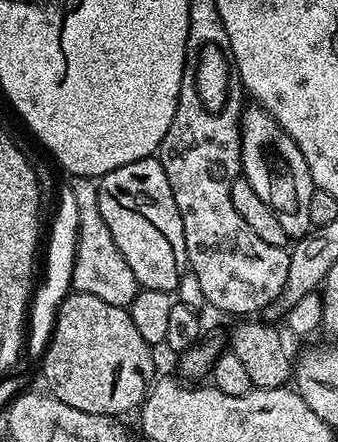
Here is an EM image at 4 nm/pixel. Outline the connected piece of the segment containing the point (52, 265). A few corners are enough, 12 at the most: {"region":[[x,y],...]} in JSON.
{"region":[[64,184],[29,303],[26,352],[41,359],[71,293],[78,204]]}

